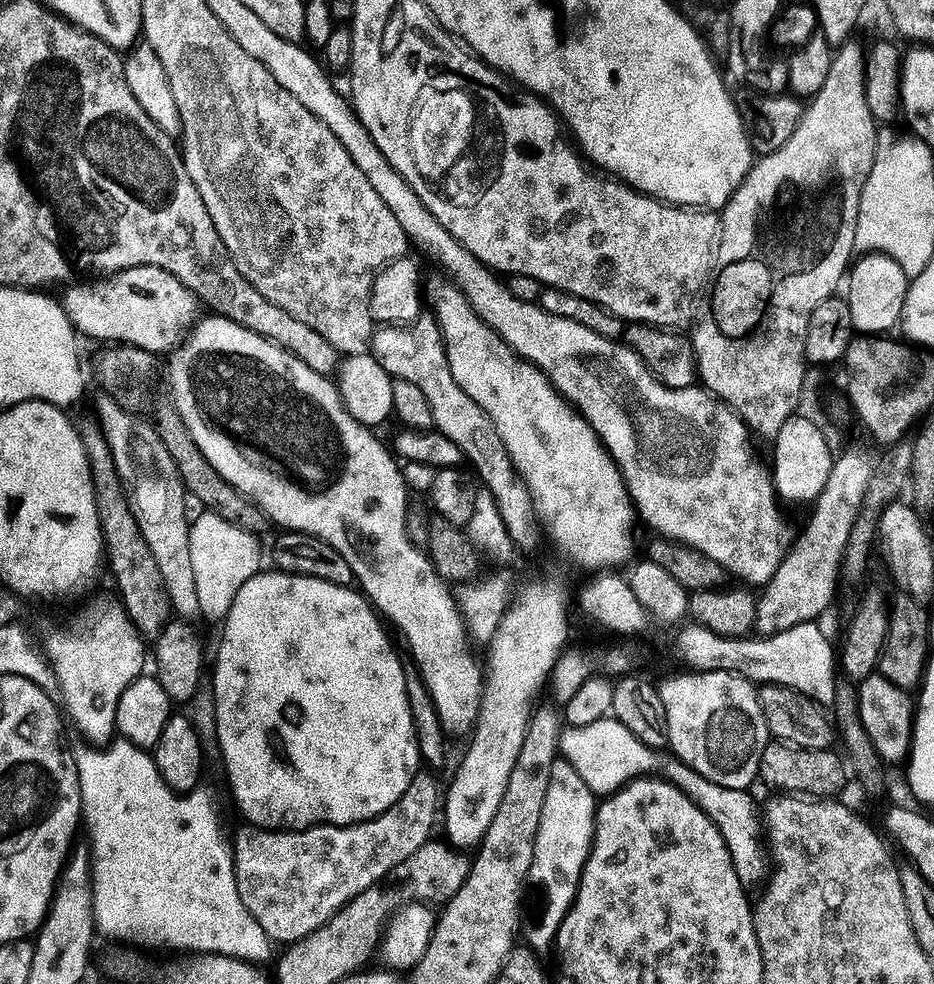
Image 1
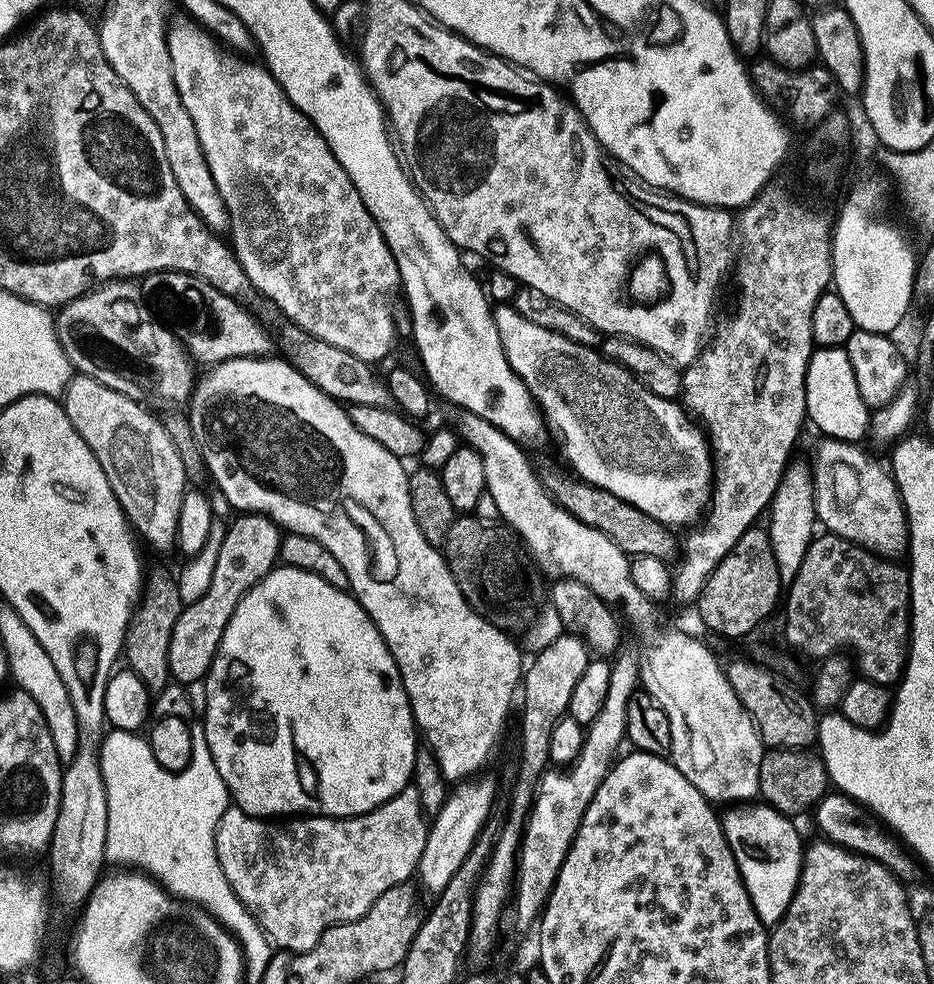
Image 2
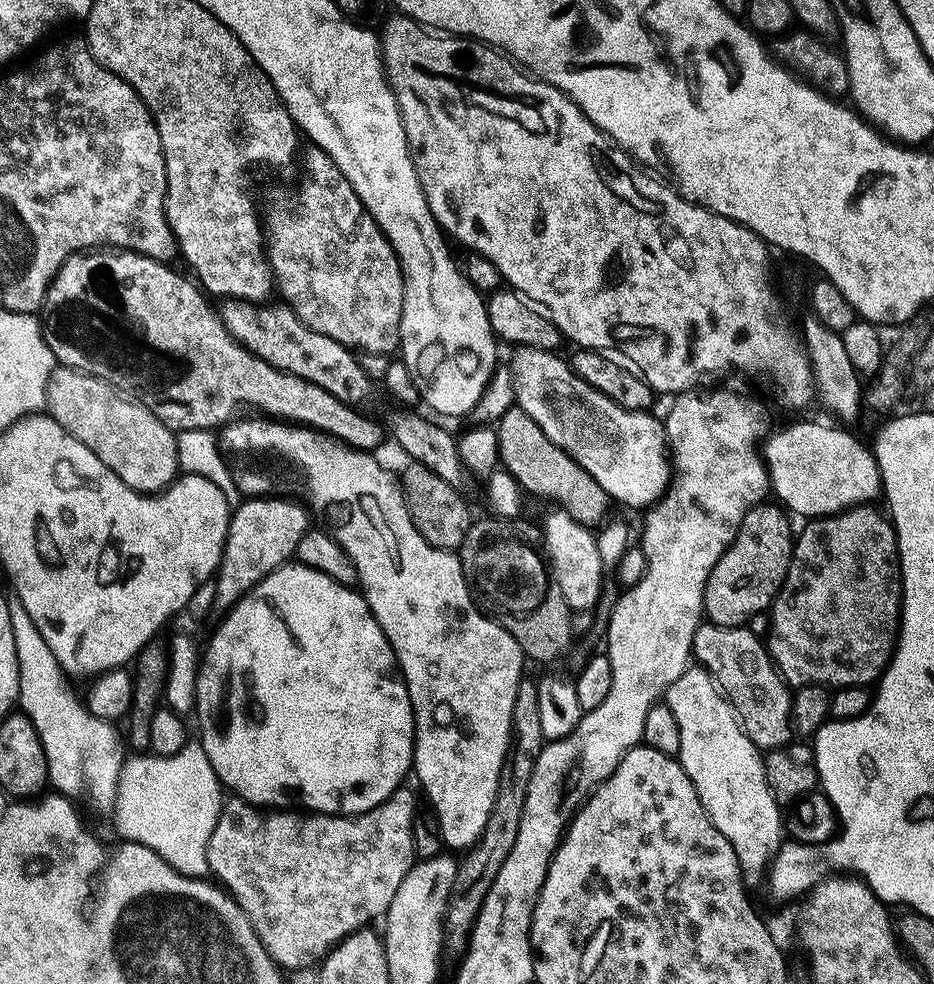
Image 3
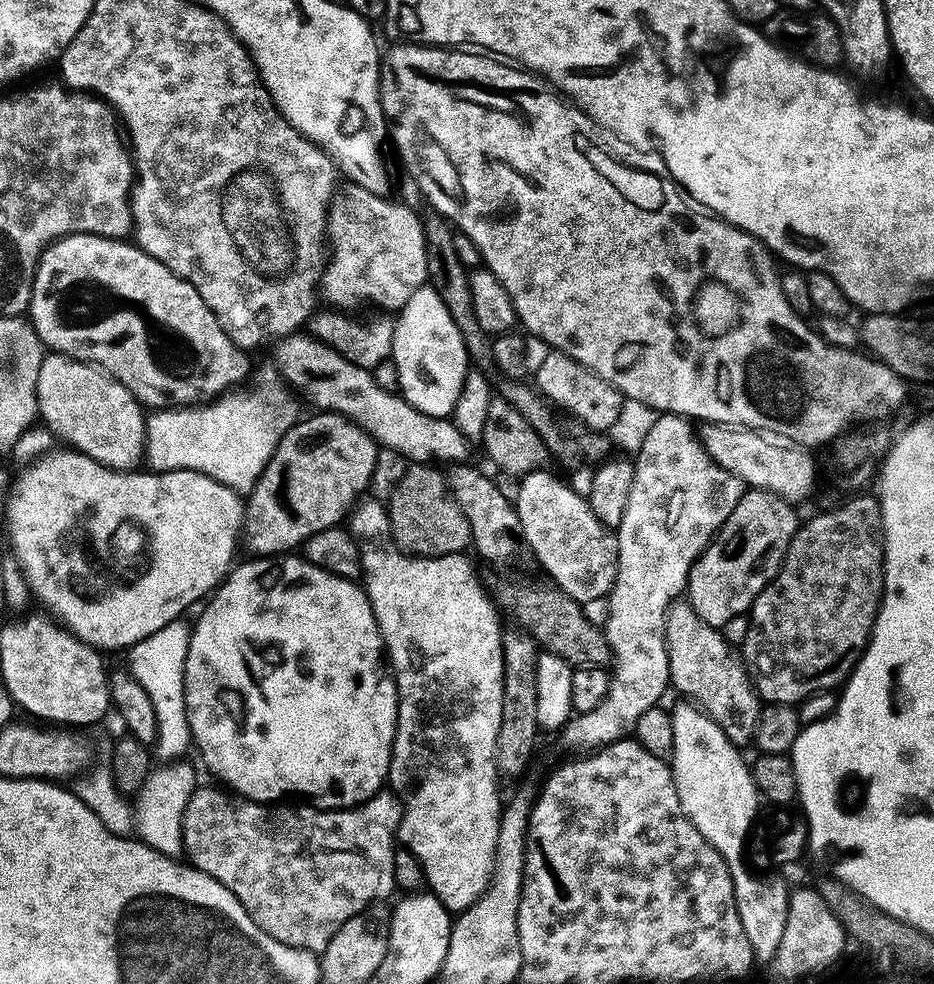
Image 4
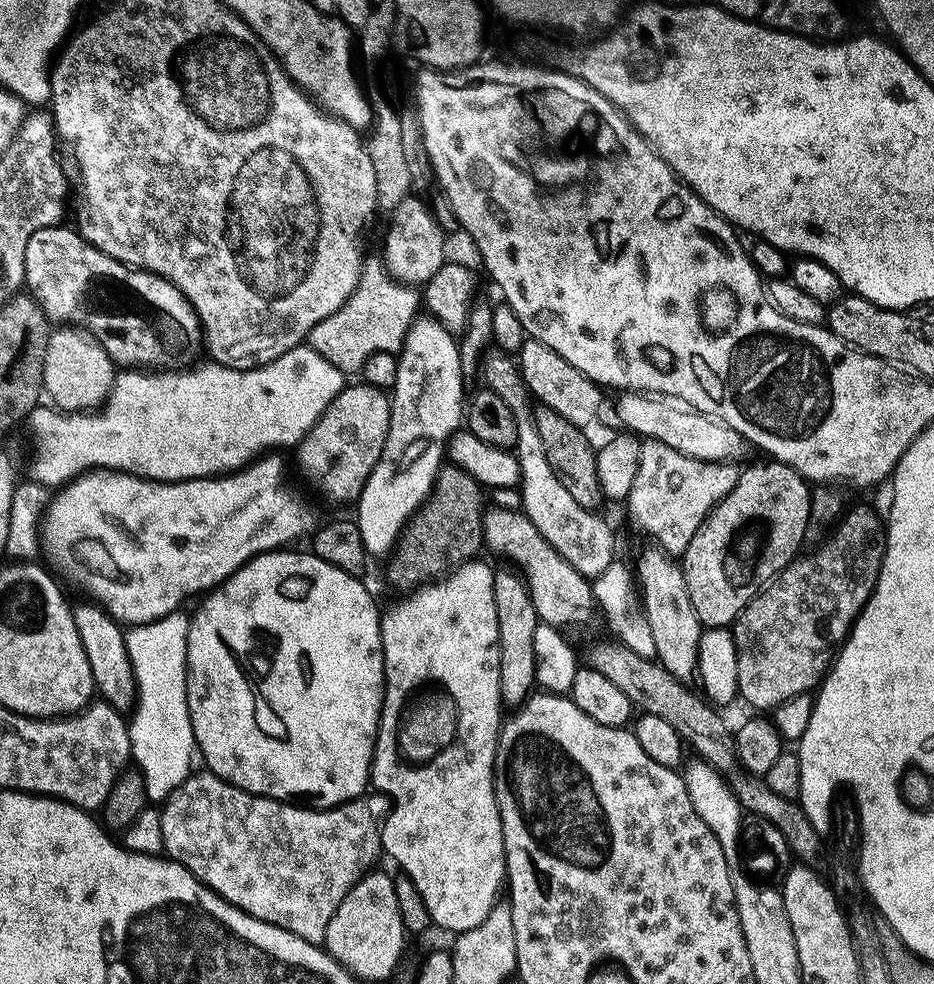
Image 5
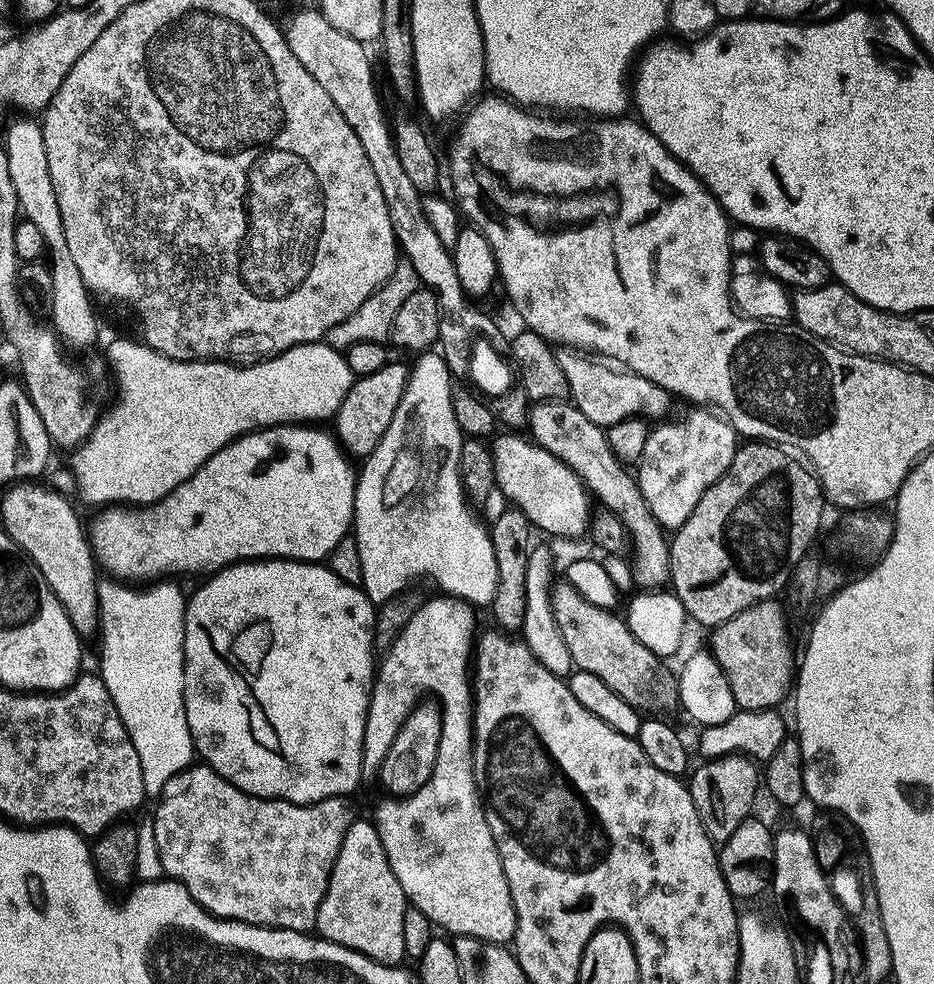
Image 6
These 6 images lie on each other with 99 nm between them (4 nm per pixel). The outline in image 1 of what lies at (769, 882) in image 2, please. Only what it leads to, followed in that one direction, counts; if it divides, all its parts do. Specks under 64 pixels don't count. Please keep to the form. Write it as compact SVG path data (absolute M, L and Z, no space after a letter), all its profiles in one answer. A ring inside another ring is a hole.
M675 758L669 760L670 762L662 772L663 777L678 786L718 826L719 832L731 852L732 861L735 863L735 869L738 870L740 881L748 888L752 888L760 882L762 884L770 872L770 858L767 849L760 847L764 828L759 803L756 804L749 791L720 787L716 783L710 782L709 779L702 777L702 774L698 774L697 771L686 766L680 760Z

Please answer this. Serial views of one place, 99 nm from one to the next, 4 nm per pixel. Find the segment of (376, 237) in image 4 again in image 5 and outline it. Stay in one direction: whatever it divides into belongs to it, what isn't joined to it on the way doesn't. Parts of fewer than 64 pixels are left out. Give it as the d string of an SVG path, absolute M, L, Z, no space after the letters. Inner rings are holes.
M409 198L391 213L392 225L388 228L388 237L384 240L382 259L387 264L388 272L401 284L427 286L442 270L446 263L444 241L446 235L439 228L433 211L423 199Z

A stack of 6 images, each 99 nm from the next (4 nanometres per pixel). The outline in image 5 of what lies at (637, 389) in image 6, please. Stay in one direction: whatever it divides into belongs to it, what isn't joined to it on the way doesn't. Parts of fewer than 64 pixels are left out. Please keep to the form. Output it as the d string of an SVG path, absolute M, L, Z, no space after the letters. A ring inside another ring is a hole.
M624 394L621 397L616 412L629 433L645 441L662 442L690 459L720 464L736 460L736 451L742 445L741 437L717 416L702 414L702 410L690 406L690 402L685 402L682 398L647 394Z

